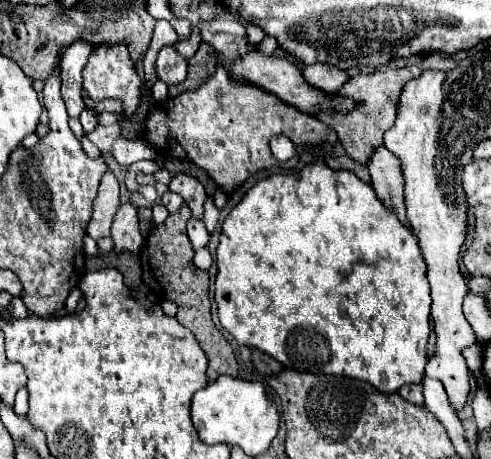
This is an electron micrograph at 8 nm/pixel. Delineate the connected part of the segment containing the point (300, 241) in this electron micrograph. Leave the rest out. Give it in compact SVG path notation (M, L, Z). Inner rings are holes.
M317 159L313 163L307 163L301 175L271 175L267 179L261 179L245 193L241 203L237 203L223 221L217 245L217 267L219 273L215 279L215 301L219 321L223 329L235 337L237 343L271 355L287 369L299 373L311 371L363 379L375 385L381 393L395 393L399 387L419 383L423 379L427 365L427 343L431 333L431 295L427 269L423 265L423 257L419 257L419 245L411 229L403 225L397 213L377 197L369 183L355 177L355 173L345 169L333 171L325 165L323 159Z

